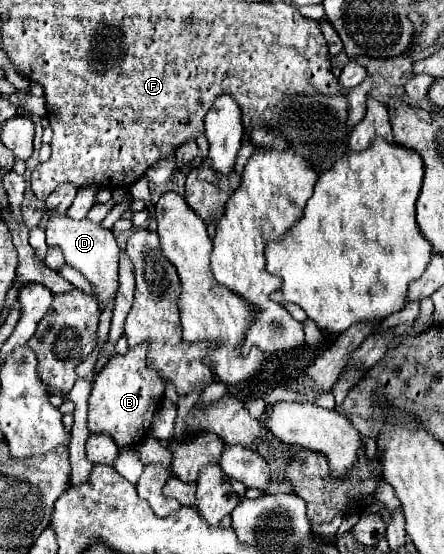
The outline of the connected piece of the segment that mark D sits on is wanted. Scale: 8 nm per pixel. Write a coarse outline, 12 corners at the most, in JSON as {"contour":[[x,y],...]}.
{"contour":[[49,214],[47,248],[95,286],[99,308],[119,286],[113,232]]}

